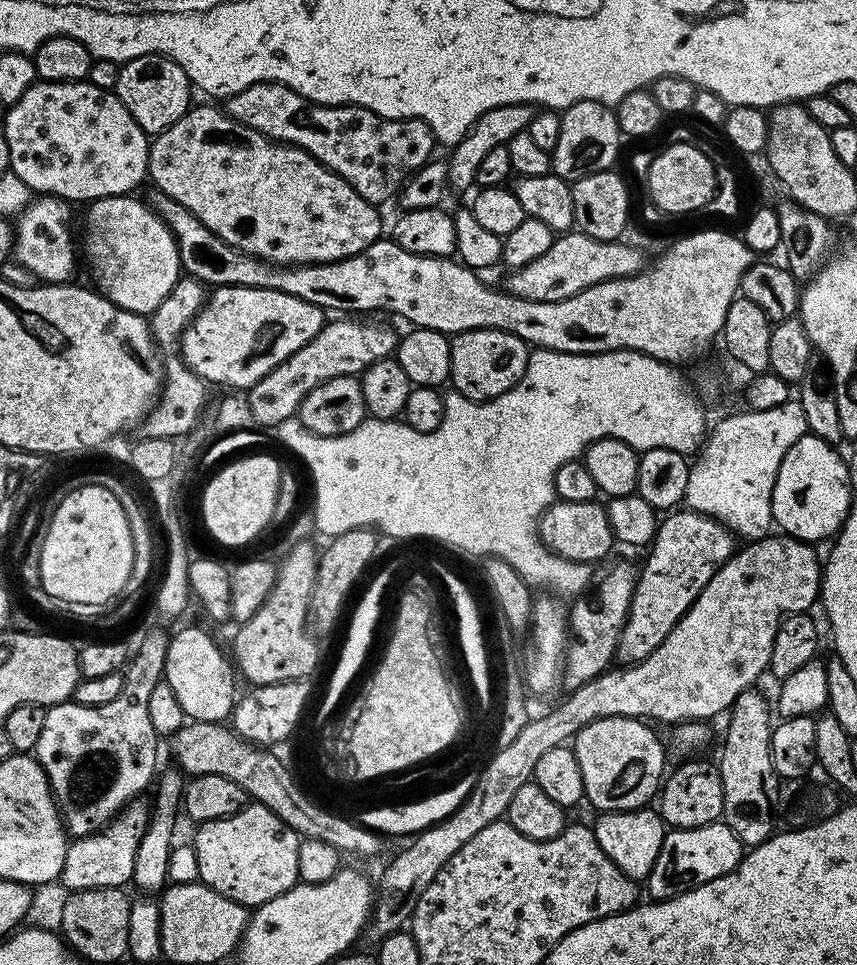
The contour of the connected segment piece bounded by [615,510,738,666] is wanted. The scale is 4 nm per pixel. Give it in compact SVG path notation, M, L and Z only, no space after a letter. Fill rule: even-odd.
M672 510L665 516L668 517L665 520L663 517L657 523L656 537L647 549L648 557L645 558L644 565L639 565L628 617L625 625L622 626L621 636L618 638L615 659L624 666L637 664L650 658L650 654L654 654L654 650L662 646L666 634L670 634L670 630L674 630L676 623L688 613L688 607L696 601L698 594L702 594L706 582L714 578L717 568L727 562L738 548L737 537L729 531L726 525L713 517L691 510Z

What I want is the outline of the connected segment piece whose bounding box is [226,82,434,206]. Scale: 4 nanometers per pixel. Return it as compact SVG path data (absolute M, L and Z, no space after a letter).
M281 84L246 86L246 90L227 97L226 111L266 138L306 150L318 163L350 182L366 202L377 206L384 206L391 196L393 199L409 176L434 156L434 137L426 122L391 120L353 104L313 104Z

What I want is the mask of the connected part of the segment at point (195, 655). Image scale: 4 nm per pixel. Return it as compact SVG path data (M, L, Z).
M184 628L177 636L173 635L168 641L164 679L168 681L170 690L174 690L189 721L201 720L219 724L231 717L232 709L235 708L238 699L234 664L226 655L225 649L223 652L212 641L210 633L203 632L200 628Z

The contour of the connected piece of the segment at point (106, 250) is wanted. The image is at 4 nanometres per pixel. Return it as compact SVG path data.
M111 196L93 200L89 203L86 214L86 234L84 244L82 240L82 252L88 255L88 264L92 267L92 276L96 279L95 287L100 295L105 296L110 302L114 302L122 310L137 312L138 315L147 317L148 312L156 312L160 303L174 290L177 280L182 275L180 267L180 255L176 240L171 230L155 211L145 201L136 200L137 197Z

